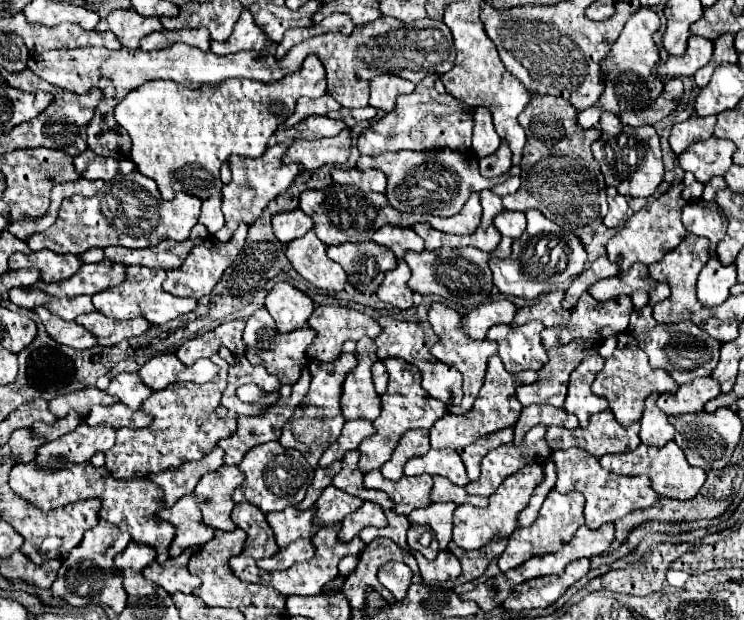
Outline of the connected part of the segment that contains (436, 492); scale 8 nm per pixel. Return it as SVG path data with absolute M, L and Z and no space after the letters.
M433 476L433 488L431 488L431 502L455 502L455 504L473 504L479 508L485 508L489 504L483 496L471 496L463 488L453 486L447 478Z

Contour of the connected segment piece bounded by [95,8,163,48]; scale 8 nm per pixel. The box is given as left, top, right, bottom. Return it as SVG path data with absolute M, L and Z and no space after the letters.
M113 10L107 18L99 20L97 32L113 32L123 46L139 48L143 36L151 32L161 32L163 26L159 18L141 18L135 10Z

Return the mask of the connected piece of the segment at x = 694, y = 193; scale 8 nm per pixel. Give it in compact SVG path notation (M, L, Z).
M693 176L683 178L683 198L685 198L685 202L699 200L701 192L703 192L703 184L699 184Z

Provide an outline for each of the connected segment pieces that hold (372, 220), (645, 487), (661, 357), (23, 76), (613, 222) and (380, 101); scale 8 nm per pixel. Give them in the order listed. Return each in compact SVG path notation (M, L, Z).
M331 186L325 190L305 190L301 194L301 204L299 208L313 218L313 230L321 242L327 246L337 246L343 242L363 242L373 236L373 230L379 230L385 224L395 224L403 226L403 214L399 210L393 210L389 206L389 200L385 194L377 192L363 192L357 190L355 186L349 188L339 188Z
M569 448L569 450L559 450L551 454L551 460L557 466L557 484L555 490L561 494L567 492L581 492L587 500L584 508L585 524L591 530L597 530L599 526L607 522L615 522L623 518L625 514L631 514L633 510L645 510L651 508L659 496L651 488L649 480L645 476L617 476L599 466L599 460L581 450L581 448Z
M647 304L641 310L635 310L631 314L629 330L627 330L641 350L649 356L649 364L653 368L663 368L677 384L687 384L695 378L711 376L711 372L717 366L719 360L719 342L711 338L707 332L703 332L693 322L679 322L679 324L661 324L653 318L651 304Z
M3 70L3 78L7 80L7 84L11 84L13 88L21 88L21 90L35 90L35 82L41 82L41 78L37 78L31 70L19 72L19 74L11 74Z
M607 188L607 198L609 198L609 212L603 218L603 224L609 228L617 228L617 226L621 226L625 214L627 214L627 200L625 200L625 196L617 194L617 190L613 190L613 188Z
M381 74L381 76L373 78L373 82L371 82L369 106L379 108L383 112L389 112L389 110L393 110L397 96L411 94L413 90L415 90L413 82L403 80L399 76L391 76L391 74Z

